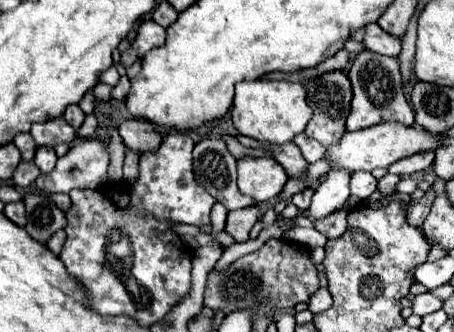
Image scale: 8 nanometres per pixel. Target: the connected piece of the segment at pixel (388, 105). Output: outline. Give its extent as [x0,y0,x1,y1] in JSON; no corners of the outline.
[347,51,413,131]

